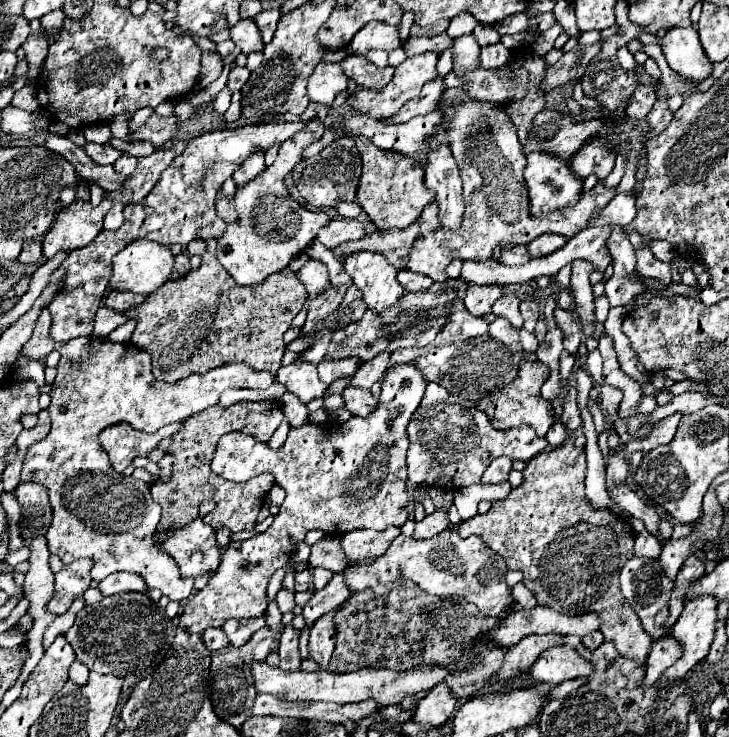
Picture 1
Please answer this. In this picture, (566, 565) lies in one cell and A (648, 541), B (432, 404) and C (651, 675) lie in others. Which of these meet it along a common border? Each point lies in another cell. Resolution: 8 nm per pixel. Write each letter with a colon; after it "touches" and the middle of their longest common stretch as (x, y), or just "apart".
A: touches (634, 541)
B: touches (535, 455)
C: touches (649, 652)

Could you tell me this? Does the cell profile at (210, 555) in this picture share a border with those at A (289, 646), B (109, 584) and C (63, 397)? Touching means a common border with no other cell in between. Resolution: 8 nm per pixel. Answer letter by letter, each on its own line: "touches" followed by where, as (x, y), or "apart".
A: apart
B: apart
C: touches (171, 558)

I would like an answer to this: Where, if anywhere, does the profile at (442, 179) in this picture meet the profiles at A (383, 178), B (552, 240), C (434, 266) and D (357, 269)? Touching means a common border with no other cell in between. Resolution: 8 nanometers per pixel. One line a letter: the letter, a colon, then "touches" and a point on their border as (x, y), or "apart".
A: touches (426, 186)
B: apart
C: touches (462, 196)
D: apart

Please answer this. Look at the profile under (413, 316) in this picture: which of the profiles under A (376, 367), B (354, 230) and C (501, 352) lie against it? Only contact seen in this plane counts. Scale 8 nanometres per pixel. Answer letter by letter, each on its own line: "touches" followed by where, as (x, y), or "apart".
A: touches (375, 356)
B: apart
C: touches (444, 322)

